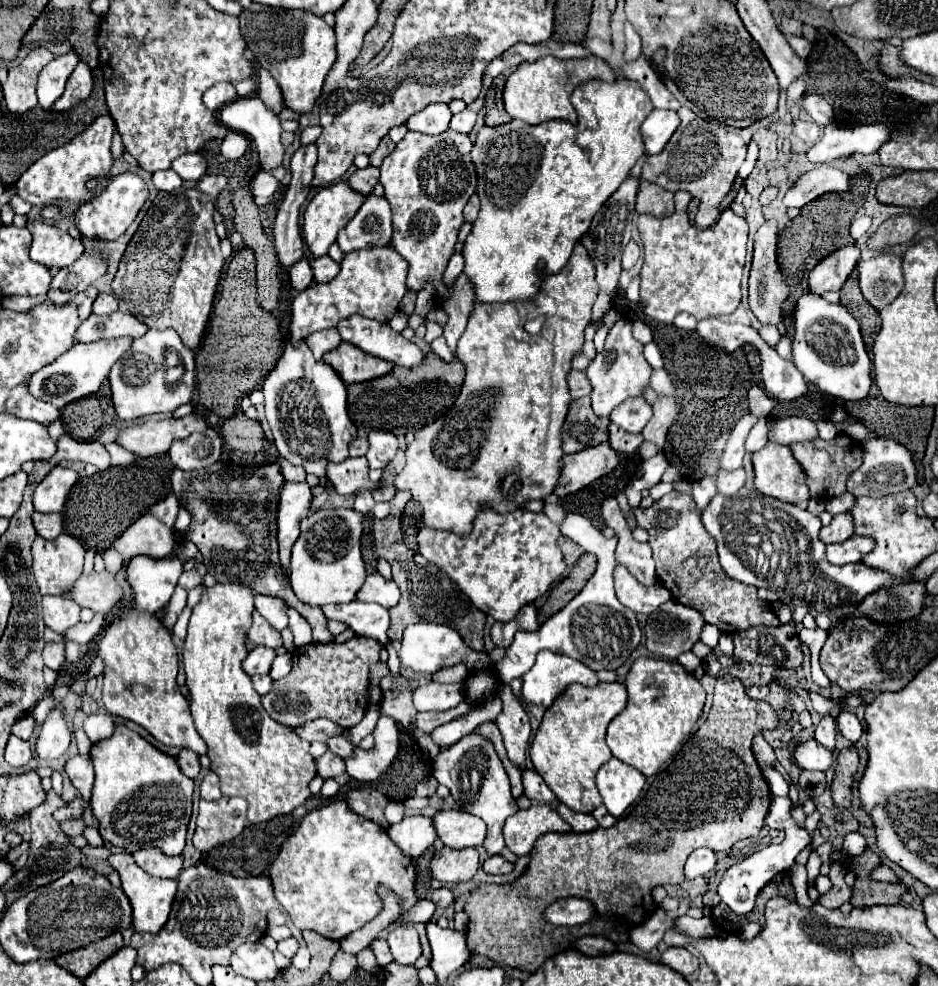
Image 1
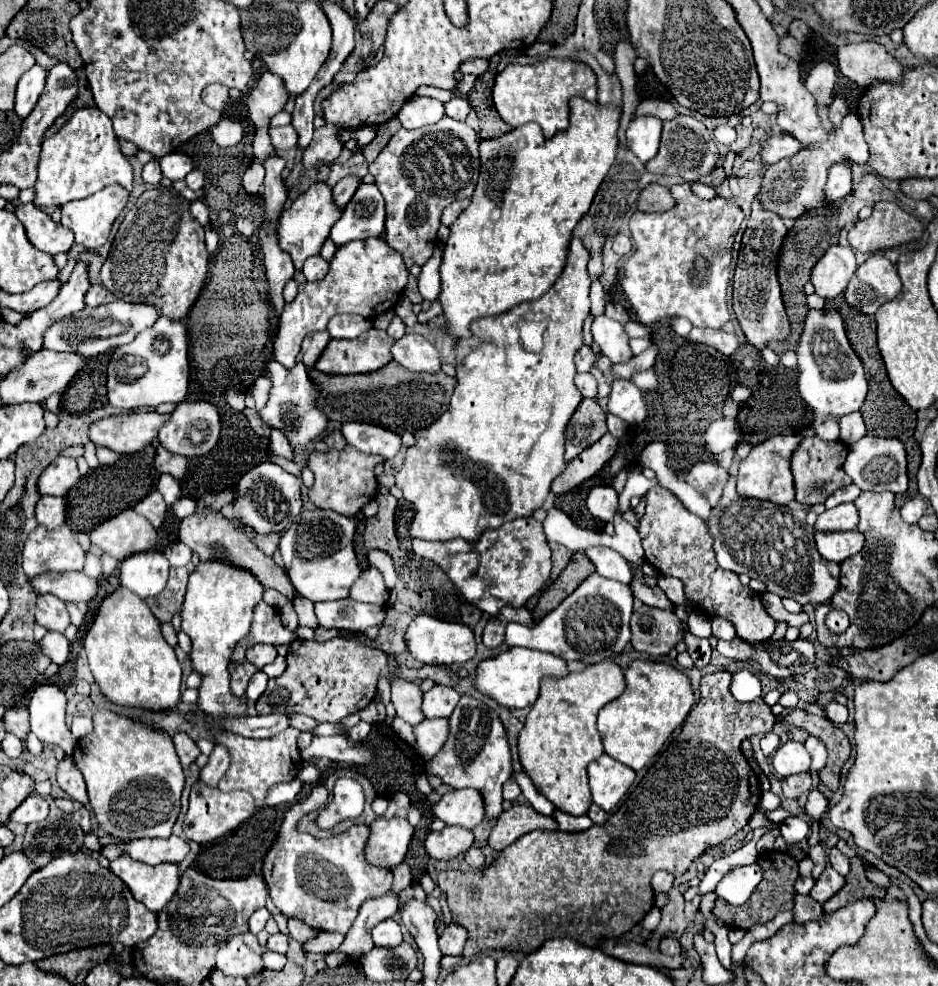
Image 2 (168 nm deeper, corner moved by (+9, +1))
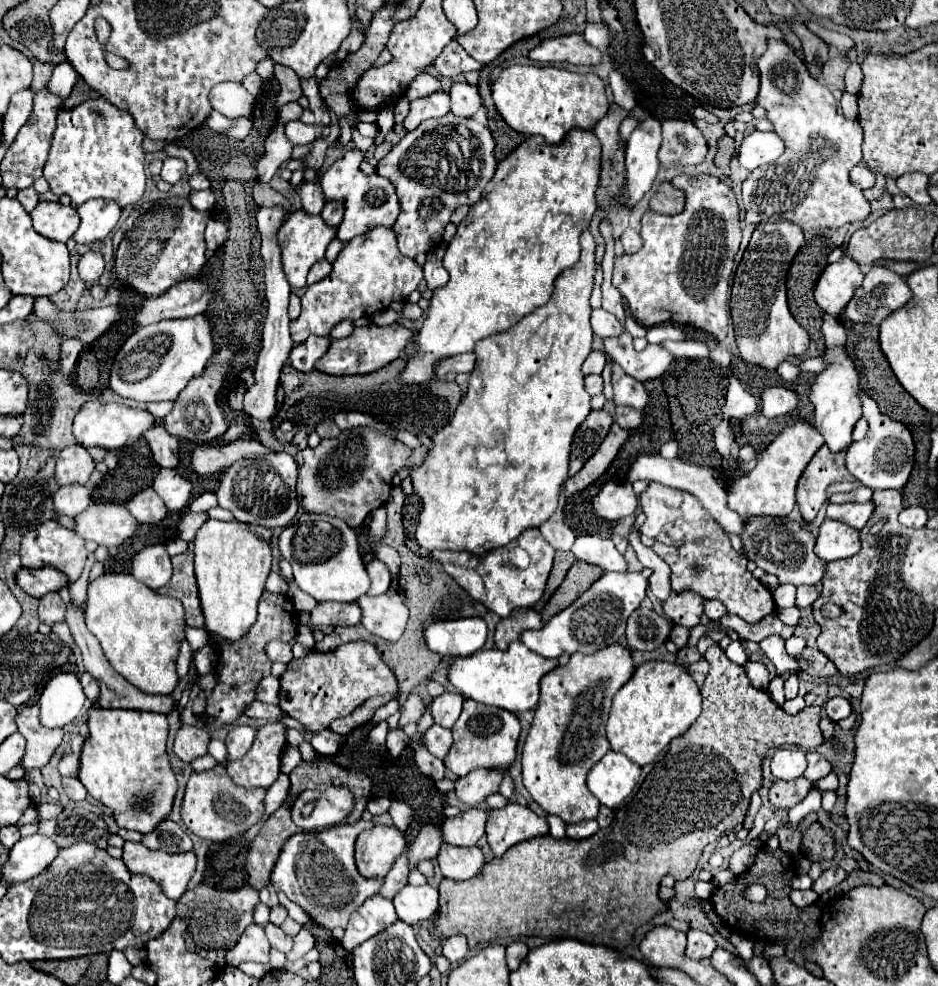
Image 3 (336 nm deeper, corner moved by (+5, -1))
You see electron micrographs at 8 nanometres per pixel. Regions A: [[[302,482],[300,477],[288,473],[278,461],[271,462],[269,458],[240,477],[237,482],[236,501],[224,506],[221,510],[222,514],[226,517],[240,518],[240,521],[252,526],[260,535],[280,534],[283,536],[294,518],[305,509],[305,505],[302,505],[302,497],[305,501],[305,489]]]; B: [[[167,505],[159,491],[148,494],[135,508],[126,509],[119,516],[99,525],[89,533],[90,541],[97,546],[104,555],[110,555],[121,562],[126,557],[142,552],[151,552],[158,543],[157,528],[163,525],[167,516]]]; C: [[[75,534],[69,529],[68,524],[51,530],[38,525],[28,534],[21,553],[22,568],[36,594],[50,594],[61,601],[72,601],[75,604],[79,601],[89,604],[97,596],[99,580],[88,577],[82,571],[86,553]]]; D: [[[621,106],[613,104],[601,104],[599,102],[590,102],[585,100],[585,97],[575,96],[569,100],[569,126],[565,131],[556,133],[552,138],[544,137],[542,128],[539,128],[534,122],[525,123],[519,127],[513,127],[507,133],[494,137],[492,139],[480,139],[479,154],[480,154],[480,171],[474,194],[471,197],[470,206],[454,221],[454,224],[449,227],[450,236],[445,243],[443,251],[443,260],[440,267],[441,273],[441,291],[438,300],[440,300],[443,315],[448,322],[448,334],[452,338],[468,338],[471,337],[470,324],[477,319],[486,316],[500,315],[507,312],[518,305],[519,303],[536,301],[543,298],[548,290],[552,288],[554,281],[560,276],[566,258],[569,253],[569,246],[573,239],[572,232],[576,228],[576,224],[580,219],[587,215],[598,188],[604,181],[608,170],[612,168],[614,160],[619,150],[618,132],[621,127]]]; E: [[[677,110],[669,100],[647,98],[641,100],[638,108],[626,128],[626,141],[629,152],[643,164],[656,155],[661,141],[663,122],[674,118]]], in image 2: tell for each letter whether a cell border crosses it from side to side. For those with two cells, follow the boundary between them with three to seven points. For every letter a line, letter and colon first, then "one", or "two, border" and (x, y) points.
A: one
B: two, border (134, 508), (133, 510), (136, 513), (141, 514), (156, 528)
C: two, border (81, 570), (49, 571), (34, 576), (30, 580)
D: one
E: two, border (634, 115), (652, 114), (658, 116), (663, 121)

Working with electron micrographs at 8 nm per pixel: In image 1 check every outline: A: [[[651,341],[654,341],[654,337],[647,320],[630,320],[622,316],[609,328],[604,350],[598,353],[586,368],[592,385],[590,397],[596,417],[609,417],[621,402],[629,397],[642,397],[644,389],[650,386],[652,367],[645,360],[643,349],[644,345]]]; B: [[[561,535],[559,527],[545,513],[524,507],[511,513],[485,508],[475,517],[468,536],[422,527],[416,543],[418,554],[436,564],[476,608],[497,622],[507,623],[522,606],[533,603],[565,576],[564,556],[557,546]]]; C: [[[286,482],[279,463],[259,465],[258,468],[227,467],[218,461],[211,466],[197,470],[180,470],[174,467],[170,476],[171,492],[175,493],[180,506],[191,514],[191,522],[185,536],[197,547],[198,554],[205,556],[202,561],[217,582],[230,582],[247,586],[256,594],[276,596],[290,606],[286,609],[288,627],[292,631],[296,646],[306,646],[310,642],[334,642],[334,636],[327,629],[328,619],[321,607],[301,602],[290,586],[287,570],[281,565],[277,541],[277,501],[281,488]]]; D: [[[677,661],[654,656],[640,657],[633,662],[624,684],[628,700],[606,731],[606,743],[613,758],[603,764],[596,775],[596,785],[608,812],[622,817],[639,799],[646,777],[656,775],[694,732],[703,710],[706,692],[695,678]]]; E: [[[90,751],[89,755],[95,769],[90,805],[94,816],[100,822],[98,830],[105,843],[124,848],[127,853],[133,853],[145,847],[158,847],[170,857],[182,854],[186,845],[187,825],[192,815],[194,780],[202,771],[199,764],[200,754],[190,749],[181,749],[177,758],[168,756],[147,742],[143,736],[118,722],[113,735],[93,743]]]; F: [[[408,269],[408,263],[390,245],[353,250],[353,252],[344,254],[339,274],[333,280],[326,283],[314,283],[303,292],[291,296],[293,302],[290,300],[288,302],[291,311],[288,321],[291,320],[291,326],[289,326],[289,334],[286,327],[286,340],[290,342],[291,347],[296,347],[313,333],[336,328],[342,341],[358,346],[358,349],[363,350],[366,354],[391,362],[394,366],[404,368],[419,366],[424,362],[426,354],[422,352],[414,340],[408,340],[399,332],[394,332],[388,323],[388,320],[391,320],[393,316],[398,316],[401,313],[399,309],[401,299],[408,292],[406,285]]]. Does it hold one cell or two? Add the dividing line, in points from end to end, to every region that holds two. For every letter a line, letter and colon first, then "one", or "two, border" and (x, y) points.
A: two, border (633, 320), (631, 323), (631, 333), (643, 345)
B: one
C: two, border (290, 608), (292, 607), (308, 623), (311, 629), (312, 640)
D: two, border (613, 757), (632, 765), (645, 777)
E: two, border (176, 758), (180, 770), (193, 780)
F: two, border (387, 323), (371, 317), (353, 314), (345, 317), (336, 327)

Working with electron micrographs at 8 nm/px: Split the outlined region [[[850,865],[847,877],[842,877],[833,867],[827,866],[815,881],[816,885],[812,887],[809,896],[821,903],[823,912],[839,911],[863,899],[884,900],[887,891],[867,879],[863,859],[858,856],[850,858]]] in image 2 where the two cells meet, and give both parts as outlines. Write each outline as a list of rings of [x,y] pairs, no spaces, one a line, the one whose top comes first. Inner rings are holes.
[[[858,856],[850,858],[850,865],[844,887],[840,889],[839,893],[836,893],[836,896],[821,904],[823,912],[839,911],[842,907],[863,899],[884,900],[887,891],[867,879],[865,869],[863,869],[863,859]]]
[[[827,866],[815,882],[816,885],[812,887],[809,896],[814,901],[823,904],[840,892],[840,889],[844,887],[845,877],[837,873],[833,867]]]

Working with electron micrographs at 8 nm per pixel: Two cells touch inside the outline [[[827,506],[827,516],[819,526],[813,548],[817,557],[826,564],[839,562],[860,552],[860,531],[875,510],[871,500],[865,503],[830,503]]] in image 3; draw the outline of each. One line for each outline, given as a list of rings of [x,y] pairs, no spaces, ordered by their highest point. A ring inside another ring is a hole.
[[[870,500],[865,503],[846,502],[827,505],[826,515],[830,519],[837,519],[846,525],[851,525],[859,532],[863,529],[874,514],[875,506]]]
[[[826,516],[819,526],[813,548],[819,559],[826,562],[839,562],[860,552],[860,532],[851,525]]]

